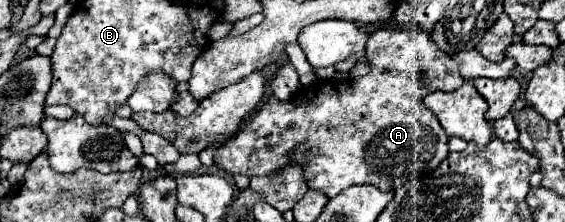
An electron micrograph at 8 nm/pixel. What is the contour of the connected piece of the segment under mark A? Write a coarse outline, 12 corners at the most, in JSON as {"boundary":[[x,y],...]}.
{"boundary":[[376,30],[370,72],[272,96],[214,162],[264,176],[306,142],[328,198],[390,192],[450,150],[424,108],[462,84],[428,30]]}

